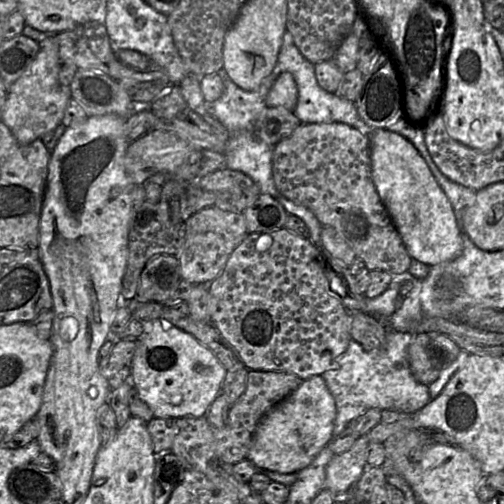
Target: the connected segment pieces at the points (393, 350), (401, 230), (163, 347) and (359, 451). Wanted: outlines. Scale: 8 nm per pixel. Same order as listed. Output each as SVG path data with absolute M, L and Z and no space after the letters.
M386 329L384 346L372 350L364 349L351 339L336 367L321 375L336 405L332 438L336 438L352 420L369 409L415 413L431 401L429 387L417 382L410 369L407 351L413 336L411 333Z
M377 129L368 136L372 181L409 255L428 266L456 259L463 242L454 211L424 158L396 132Z
M167 320L143 321L145 332L137 340L132 360L132 385L155 417L206 417L209 407L222 392L227 370L214 353L191 334Z
M367 434L360 436L348 451L334 455L327 465L324 487L334 496L348 492L360 479L367 465L369 443Z

